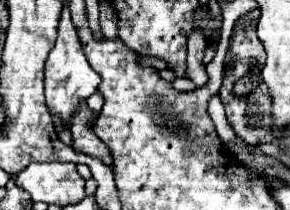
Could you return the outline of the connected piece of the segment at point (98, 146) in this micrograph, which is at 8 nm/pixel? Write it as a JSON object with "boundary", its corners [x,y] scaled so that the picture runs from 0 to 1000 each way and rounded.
{"boundary":[[[272,481],[272,510],[259,529],[259,548],[238,576],[238,614],[252,643],[252,681],[245,700],[259,719],[279,719],[293,738],[314,738],[328,757],[341,757],[362,786],[390,786],[390,748],[383,719],[369,710],[369,690],[321,633],[321,605],[307,595],[314,567],[328,567],[328,529],[307,519],[300,481]]]}

